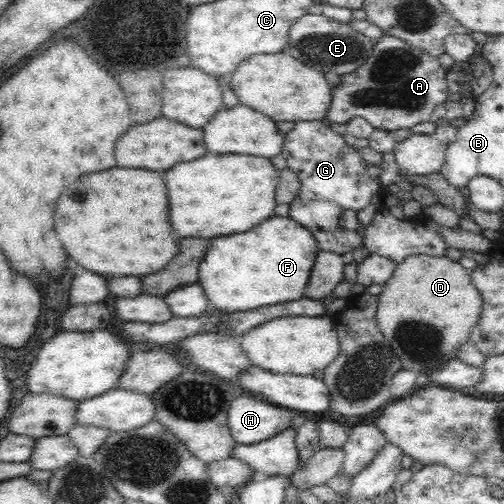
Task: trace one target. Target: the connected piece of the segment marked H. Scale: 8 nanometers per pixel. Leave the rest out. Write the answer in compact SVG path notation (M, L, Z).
M240 396L229 406L227 425L236 442L256 444L290 428L296 415L292 409L264 399Z

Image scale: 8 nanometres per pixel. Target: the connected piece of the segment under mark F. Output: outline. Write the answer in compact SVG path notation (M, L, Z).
M272 215L254 228L228 236L211 239L210 248L199 264L199 283L208 297L207 310L218 309L229 312L249 311L256 307L287 303L288 298L305 296L312 265L316 264L319 247L308 228L298 224L289 216Z

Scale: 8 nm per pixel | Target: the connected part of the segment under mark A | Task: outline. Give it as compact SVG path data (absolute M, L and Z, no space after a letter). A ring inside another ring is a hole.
M382 35L372 47L370 56L355 71L342 75L342 83L332 87L328 108L330 124L345 124L355 117L364 118L374 129L395 132L412 129L416 124L429 122L438 104L448 100L446 69L438 57L406 41Z

